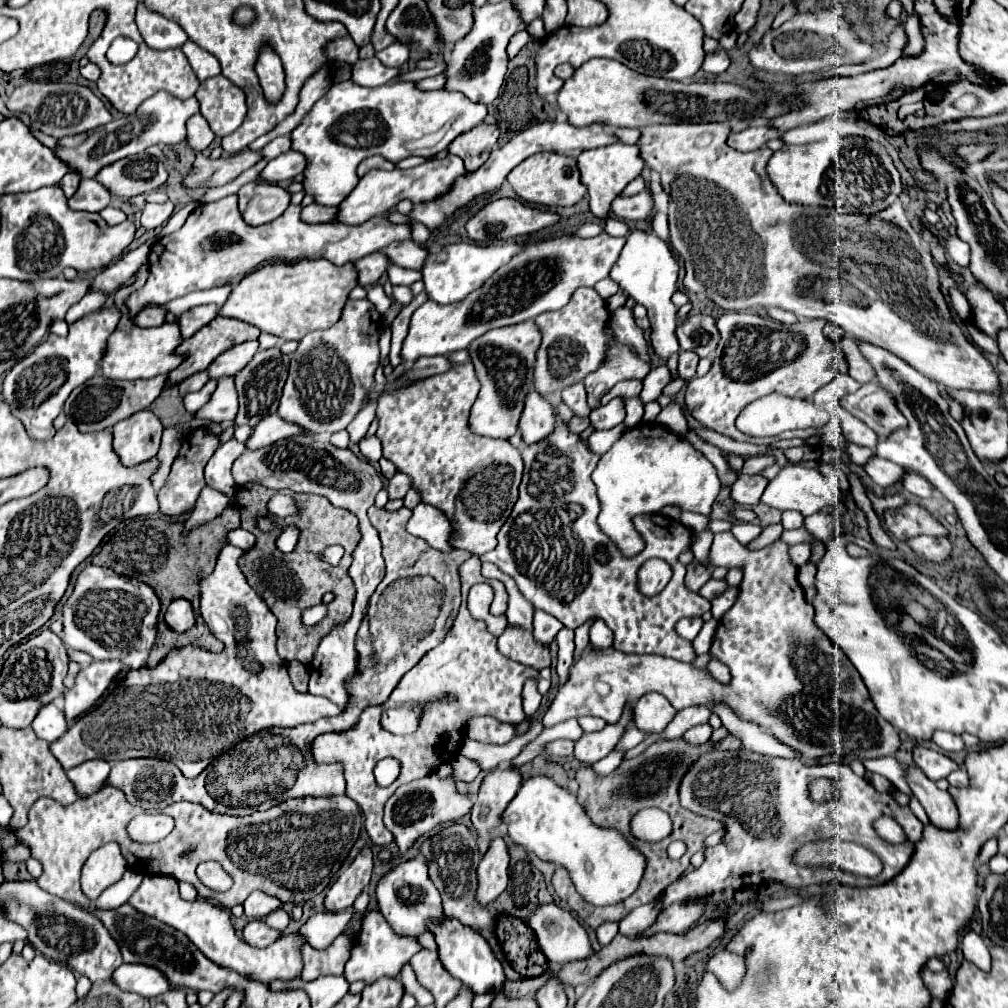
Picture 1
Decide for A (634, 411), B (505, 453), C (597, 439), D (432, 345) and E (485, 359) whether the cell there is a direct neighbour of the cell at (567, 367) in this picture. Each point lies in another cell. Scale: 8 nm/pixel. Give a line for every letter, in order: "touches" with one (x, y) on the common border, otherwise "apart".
A: apart
B: apart
C: apart
D: touches (565, 304)
E: touches (536, 351)

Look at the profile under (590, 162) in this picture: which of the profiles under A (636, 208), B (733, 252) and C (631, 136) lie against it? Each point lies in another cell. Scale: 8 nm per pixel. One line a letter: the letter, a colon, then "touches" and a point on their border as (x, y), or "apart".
A: touches (611, 201)
B: touches (639, 154)
C: touches (627, 142)

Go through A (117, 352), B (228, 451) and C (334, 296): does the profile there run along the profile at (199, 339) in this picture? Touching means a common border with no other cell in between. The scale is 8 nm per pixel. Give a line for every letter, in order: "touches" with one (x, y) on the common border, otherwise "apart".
A: touches (178, 354)
B: apart
C: touches (241, 321)

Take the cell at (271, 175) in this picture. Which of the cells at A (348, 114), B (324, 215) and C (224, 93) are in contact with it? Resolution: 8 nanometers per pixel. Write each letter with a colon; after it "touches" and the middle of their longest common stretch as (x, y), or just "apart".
A: touches (303, 155)
B: apart
C: apart

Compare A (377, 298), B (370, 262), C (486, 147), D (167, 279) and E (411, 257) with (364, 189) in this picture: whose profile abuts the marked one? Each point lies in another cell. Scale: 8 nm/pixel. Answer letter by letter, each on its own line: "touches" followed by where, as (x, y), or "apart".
A: apart
B: apart
C: touches (461, 159)
D: touches (359, 223)
E: apart

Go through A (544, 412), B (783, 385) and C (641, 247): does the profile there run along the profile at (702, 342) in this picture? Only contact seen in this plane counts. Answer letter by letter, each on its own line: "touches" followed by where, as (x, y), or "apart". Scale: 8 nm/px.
A: apart
B: touches (718, 339)
C: touches (677, 337)

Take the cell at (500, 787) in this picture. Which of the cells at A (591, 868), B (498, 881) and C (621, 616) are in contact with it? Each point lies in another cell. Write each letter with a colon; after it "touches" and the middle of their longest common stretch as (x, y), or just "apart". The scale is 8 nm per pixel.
A: touches (510, 801)
B: touches (487, 848)
C: apart

